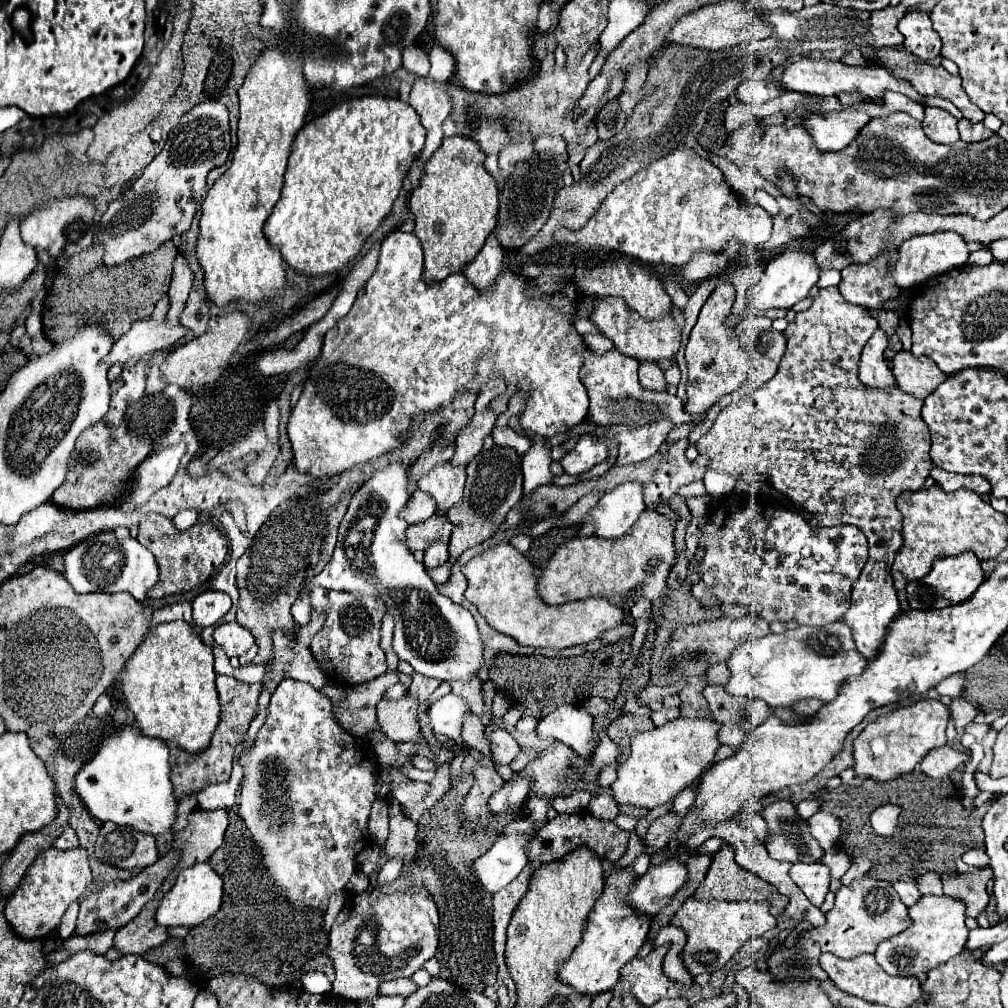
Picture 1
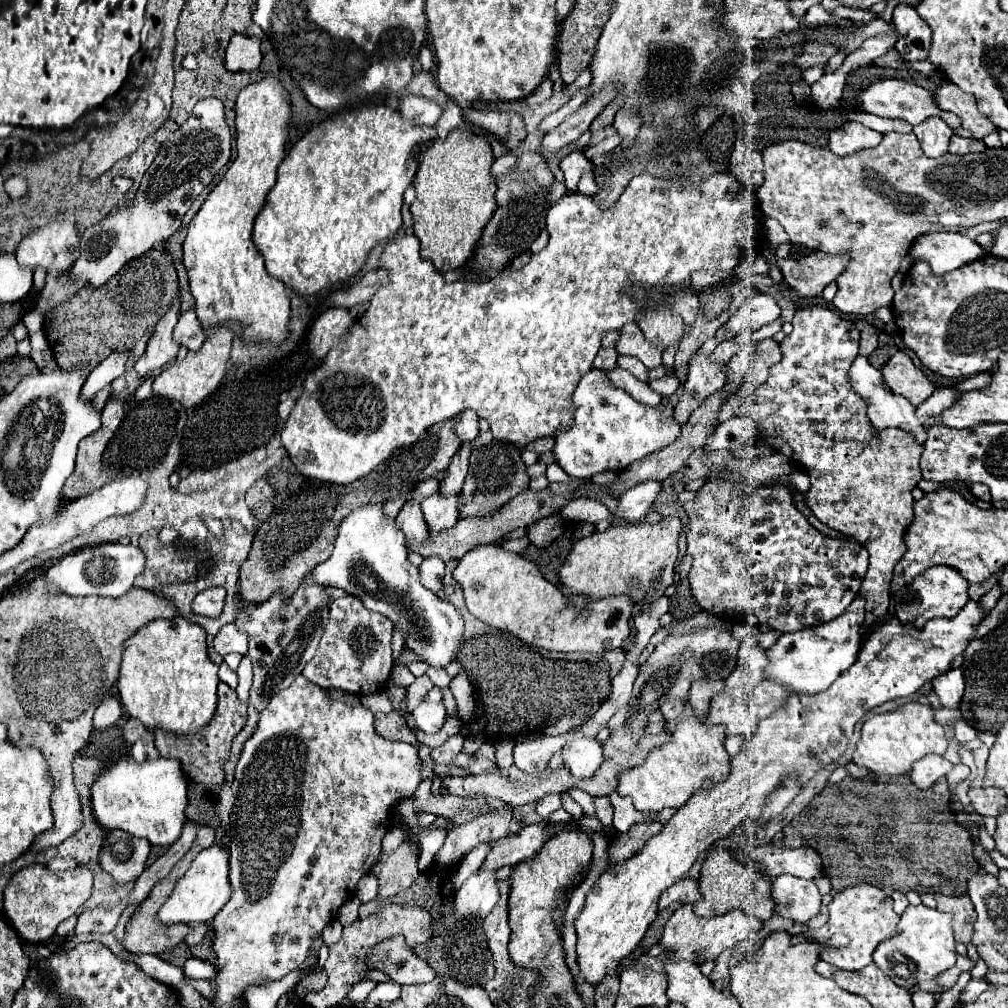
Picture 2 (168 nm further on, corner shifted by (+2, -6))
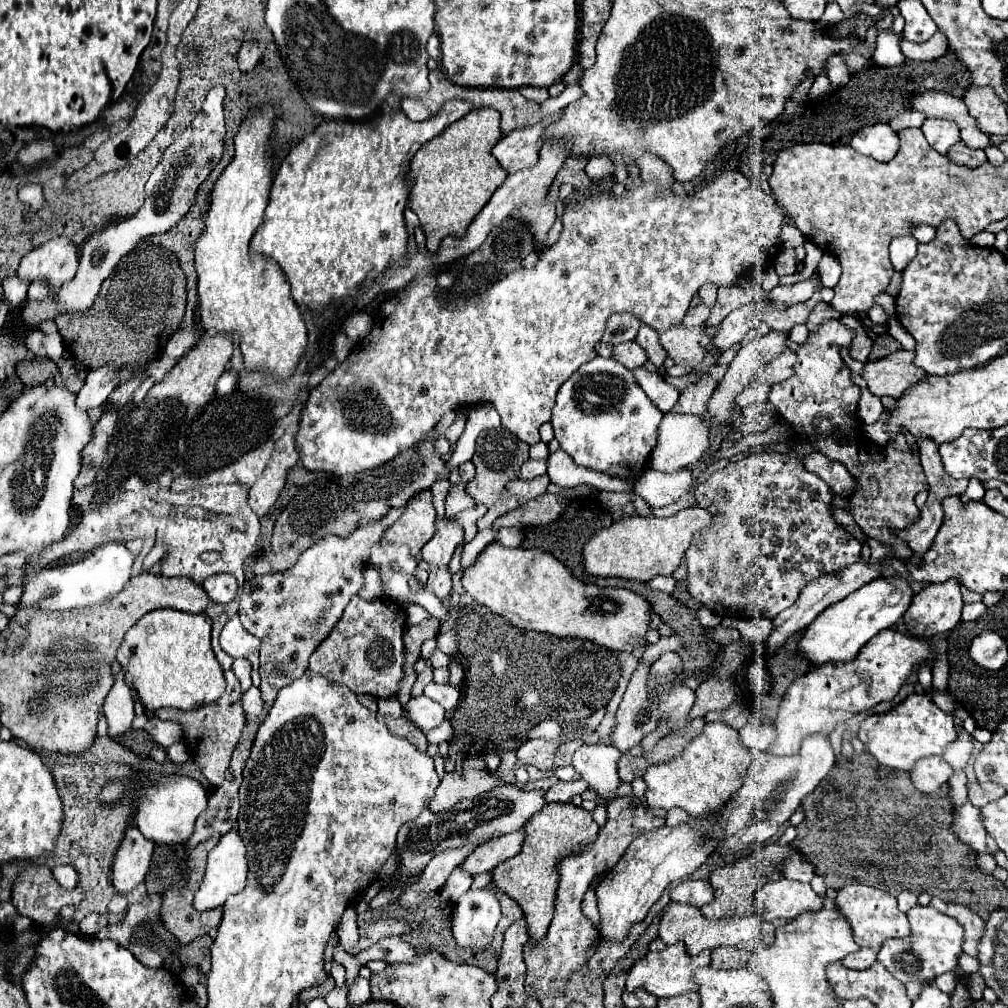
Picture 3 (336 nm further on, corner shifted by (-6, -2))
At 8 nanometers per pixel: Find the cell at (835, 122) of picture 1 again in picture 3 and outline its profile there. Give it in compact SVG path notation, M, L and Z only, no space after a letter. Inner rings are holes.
M873 124L855 132L849 146L877 162L889 162L899 150L899 138L889 124Z

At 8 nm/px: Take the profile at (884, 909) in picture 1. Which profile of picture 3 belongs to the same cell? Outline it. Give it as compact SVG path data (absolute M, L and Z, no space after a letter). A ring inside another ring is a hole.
M851 884L837 892L835 898L839 914L851 924L853 938L859 944L859 952L845 956L841 962L847 968L853 970L865 970L877 960L877 952L881 950L881 944L887 938L903 938L909 934L909 920L907 916L897 908L897 898L889 892L883 892L879 888L871 888L865 884Z

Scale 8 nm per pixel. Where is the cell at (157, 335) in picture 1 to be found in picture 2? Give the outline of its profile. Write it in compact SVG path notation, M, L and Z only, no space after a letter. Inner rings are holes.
M113 352L111 356L107 356L85 380L79 398L83 398L85 402L91 400L99 390L103 390L105 386L109 386L115 378L119 378L125 372L125 362L129 360L129 352Z

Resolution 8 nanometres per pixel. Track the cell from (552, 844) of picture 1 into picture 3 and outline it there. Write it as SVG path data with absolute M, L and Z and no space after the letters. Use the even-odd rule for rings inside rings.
M523 828L517 832L509 832L497 838L491 838L483 844L479 844L471 858L467 858L465 864L461 864L463 868L467 868L469 874L481 874L481 872L491 872L499 862L505 862L513 856L517 856L523 848L525 842L525 832Z

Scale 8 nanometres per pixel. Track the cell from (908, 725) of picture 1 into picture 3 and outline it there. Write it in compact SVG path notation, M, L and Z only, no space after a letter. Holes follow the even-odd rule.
M911 694L893 710L865 718L859 730L859 740L879 764L911 770L921 758L943 754L945 746L955 740L955 724L953 718L939 710L927 694Z

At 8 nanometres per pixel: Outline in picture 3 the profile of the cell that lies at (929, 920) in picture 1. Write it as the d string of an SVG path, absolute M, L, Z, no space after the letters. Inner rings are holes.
M917 904L907 912L907 918L911 922L911 934L905 938L885 940L877 960L903 984L911 980L933 980L945 972L955 970L961 954L963 926L955 918L937 912L933 906Z

